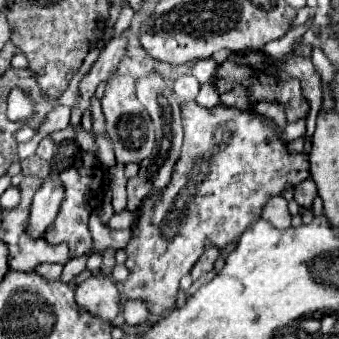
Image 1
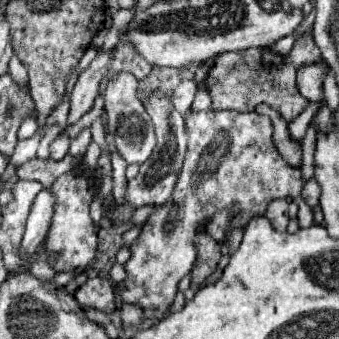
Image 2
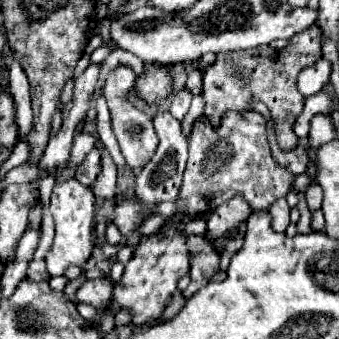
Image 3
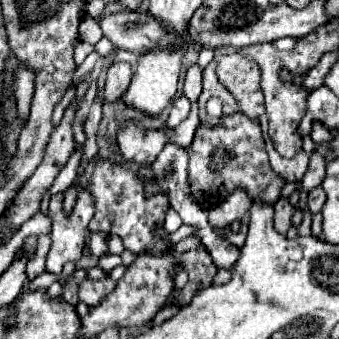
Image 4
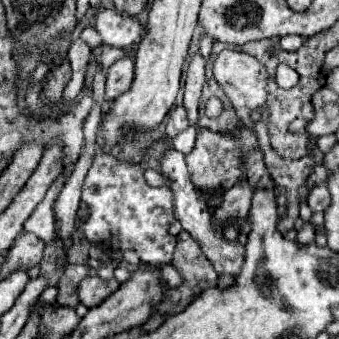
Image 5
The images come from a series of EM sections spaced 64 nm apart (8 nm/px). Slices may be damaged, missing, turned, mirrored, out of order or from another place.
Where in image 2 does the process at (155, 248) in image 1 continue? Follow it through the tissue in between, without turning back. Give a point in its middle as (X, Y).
(232, 163)

